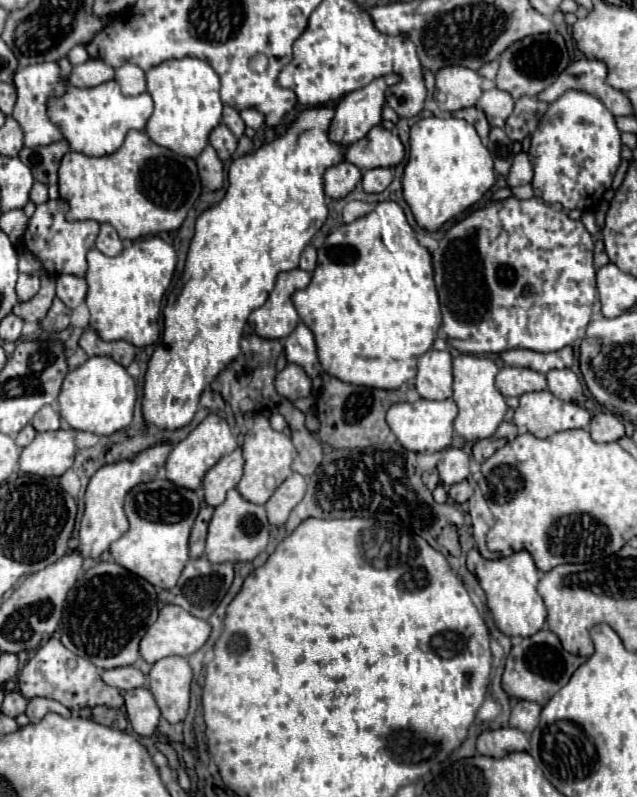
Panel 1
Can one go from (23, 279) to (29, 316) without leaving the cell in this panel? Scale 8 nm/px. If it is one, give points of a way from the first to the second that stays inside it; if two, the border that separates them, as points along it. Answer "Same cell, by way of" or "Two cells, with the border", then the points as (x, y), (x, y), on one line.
Two cells, with the border (19, 301), (30, 301), (40, 291), (41, 280), (39, 279), (39, 277)

